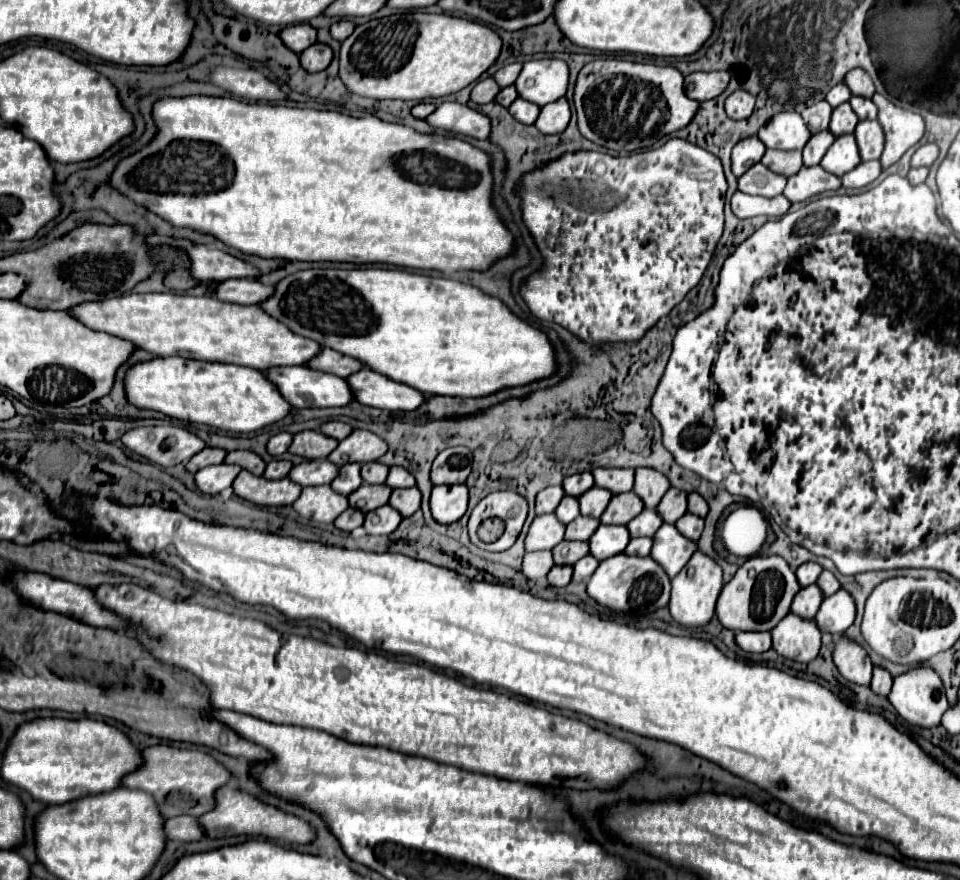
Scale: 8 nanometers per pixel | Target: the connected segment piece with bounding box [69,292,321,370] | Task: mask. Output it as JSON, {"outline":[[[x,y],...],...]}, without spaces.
{"outline":[[[129,292],[127,296],[101,302],[77,304],[69,314],[91,330],[131,340],[131,344],[155,356],[181,356],[267,370],[271,366],[305,364],[321,350],[317,342],[293,334],[285,324],[269,318],[259,306],[225,304],[211,296]]]}

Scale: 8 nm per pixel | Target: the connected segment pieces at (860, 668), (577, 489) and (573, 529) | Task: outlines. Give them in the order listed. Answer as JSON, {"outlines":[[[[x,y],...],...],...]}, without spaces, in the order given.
{"outlines":[[[[837,638],[835,640],[835,650],[833,650],[833,660],[835,666],[839,668],[839,674],[859,686],[869,686],[871,684],[871,674],[873,674],[873,664],[867,656],[867,652],[847,640],[847,638]]],[[[581,472],[581,474],[573,474],[569,478],[563,480],[563,490],[567,496],[579,498],[581,494],[585,494],[589,488],[593,488],[593,476],[591,472]]],[[[577,516],[571,524],[567,524],[567,530],[565,530],[565,538],[567,540],[589,540],[593,530],[599,526],[599,520],[593,520],[593,518],[585,518],[585,516]]]]}

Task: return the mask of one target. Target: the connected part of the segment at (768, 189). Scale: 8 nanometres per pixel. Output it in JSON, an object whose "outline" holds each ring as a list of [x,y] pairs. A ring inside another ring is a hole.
{"outline":[[[763,164],[751,166],[741,178],[739,178],[739,190],[745,194],[757,194],[765,198],[775,198],[783,192],[787,184],[785,176],[777,176]]]}

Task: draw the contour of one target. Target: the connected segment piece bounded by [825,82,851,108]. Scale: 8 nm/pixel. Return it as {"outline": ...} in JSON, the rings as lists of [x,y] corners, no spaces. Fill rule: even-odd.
{"outline":[[[841,82],[841,84],[837,84],[837,86],[833,86],[831,90],[829,90],[829,94],[827,94],[827,102],[833,106],[833,108],[837,108],[839,104],[843,104],[843,102],[847,102],[851,98],[851,92],[849,92],[849,88]]]}

